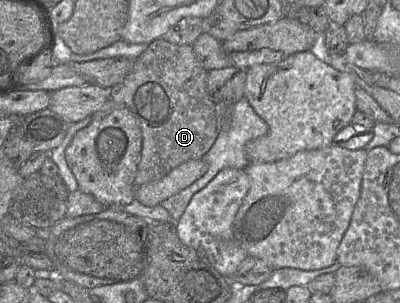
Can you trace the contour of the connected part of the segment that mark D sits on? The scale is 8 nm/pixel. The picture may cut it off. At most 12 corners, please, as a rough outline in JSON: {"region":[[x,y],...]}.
{"region":[[159,38],[109,99],[142,132],[135,188],[201,159],[217,101],[191,45]]}

